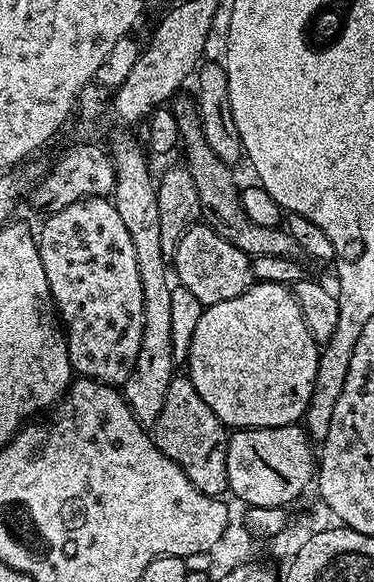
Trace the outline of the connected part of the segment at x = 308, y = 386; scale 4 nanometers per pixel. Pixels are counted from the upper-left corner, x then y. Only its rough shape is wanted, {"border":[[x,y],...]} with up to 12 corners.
{"border":[[290,286],[205,307],[188,376],[227,428],[292,426],[320,343]]}

